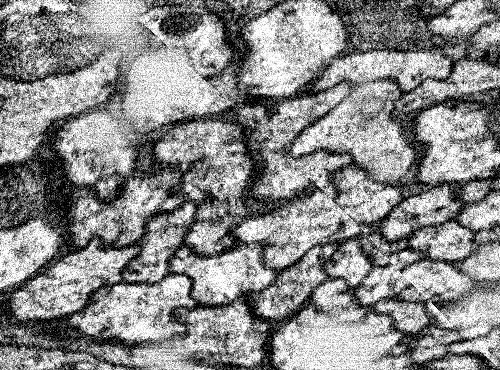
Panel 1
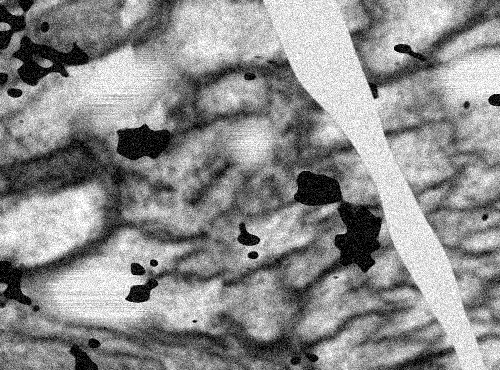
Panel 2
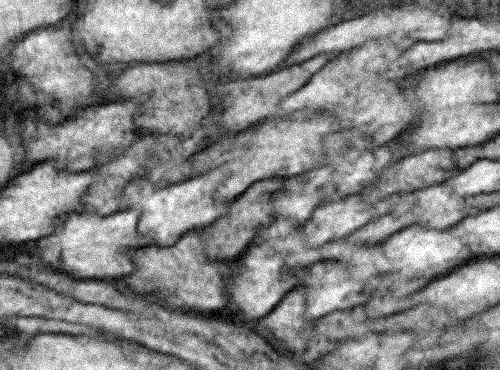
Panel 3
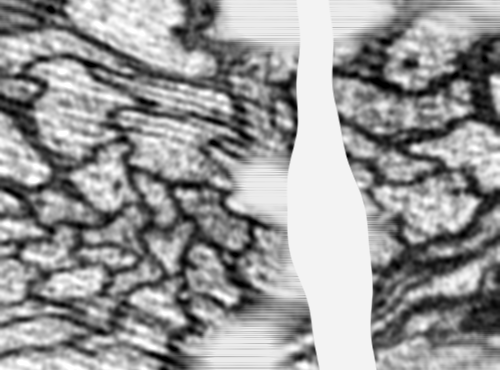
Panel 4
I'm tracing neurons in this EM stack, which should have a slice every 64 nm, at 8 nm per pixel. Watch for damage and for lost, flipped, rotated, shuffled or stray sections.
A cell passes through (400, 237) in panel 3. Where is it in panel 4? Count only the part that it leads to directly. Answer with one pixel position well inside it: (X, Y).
(61, 286)

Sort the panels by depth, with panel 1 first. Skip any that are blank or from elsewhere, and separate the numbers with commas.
1, 3, 2, 4

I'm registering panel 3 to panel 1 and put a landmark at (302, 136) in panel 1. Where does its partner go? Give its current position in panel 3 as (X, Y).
(277, 106)

